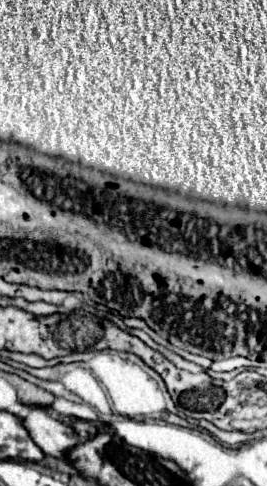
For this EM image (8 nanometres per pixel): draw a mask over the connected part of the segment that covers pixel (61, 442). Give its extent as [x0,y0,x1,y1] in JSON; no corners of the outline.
[23,408,79,458]

